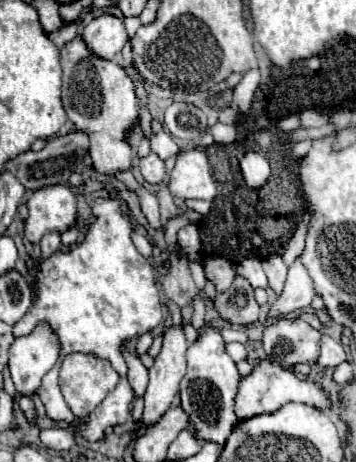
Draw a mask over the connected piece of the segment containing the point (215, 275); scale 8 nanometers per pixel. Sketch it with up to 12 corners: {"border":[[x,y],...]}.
{"border":[[222,256],[204,260],[204,274],[216,292],[230,288],[236,268]]}

